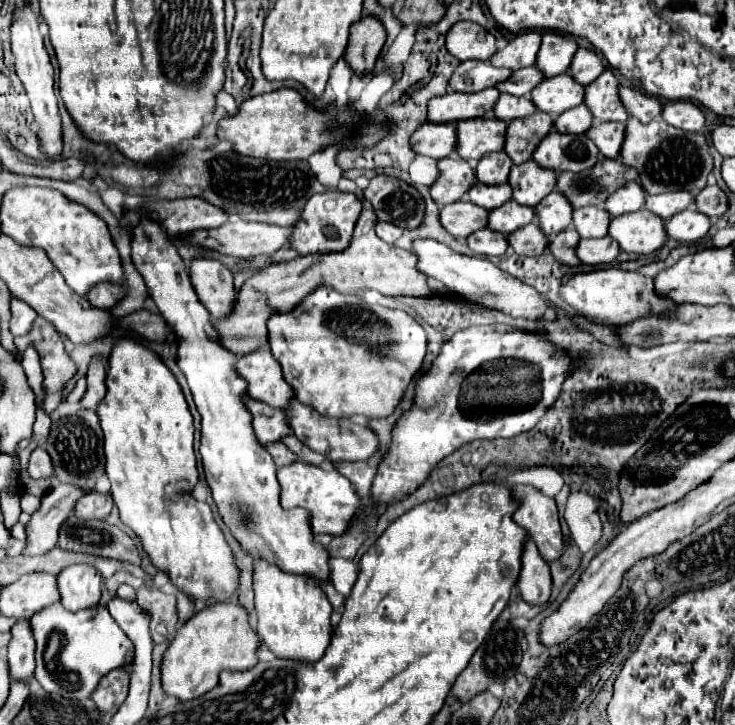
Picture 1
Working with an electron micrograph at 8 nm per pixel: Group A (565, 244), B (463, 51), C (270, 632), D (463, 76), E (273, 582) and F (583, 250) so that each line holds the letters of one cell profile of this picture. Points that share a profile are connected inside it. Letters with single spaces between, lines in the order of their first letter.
A
B
C E
D
F

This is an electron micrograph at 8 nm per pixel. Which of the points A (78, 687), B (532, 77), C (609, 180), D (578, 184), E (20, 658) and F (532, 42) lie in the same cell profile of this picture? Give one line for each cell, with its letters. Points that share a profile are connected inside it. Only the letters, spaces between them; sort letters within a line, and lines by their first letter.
A
B
C D
E
F

